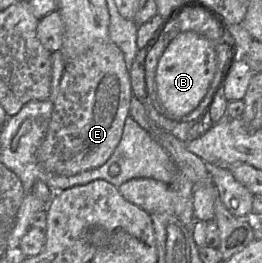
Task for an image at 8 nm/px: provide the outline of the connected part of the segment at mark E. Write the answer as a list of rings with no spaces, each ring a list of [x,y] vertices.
[[[110,39],[98,40],[80,55],[66,61],[47,133],[36,151],[38,164],[46,171],[61,176],[73,176],[102,166],[120,142],[131,98],[130,74],[123,53]]]

